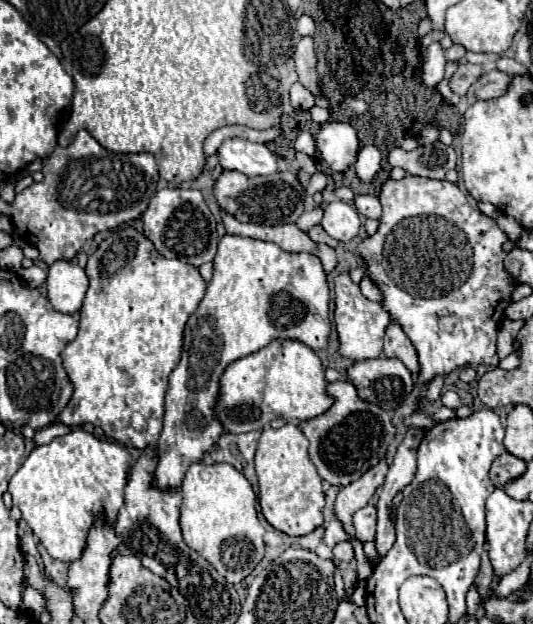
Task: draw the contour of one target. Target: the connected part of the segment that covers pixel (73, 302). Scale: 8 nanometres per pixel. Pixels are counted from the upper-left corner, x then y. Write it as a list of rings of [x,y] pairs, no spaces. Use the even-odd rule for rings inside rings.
[[[55,261],[47,273],[47,297],[55,311],[75,315],[85,299],[89,279],[85,269],[71,261]]]

